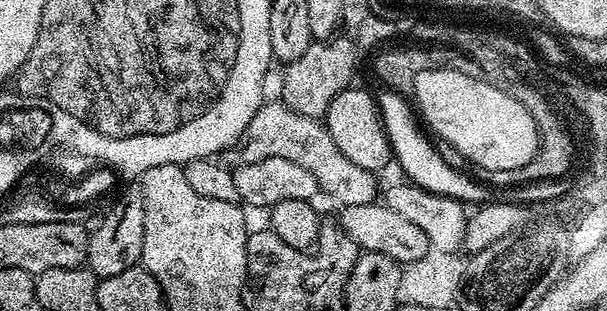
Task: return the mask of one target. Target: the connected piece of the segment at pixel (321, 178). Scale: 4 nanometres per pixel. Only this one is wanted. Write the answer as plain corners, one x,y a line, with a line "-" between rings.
283,102
257,106
250,125
245,129
242,142
235,148
234,154
240,163
262,161
266,157
286,157
294,165
302,165
306,173
314,173
317,186
332,199
337,199
340,207
366,205
372,203
378,195
378,179
375,174
350,161
334,145
327,126
323,122
299,115
285,107

